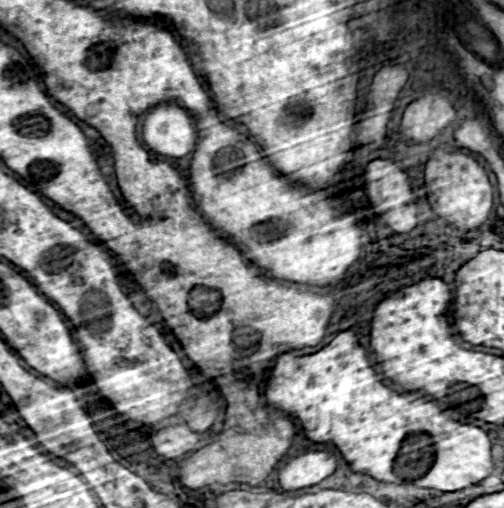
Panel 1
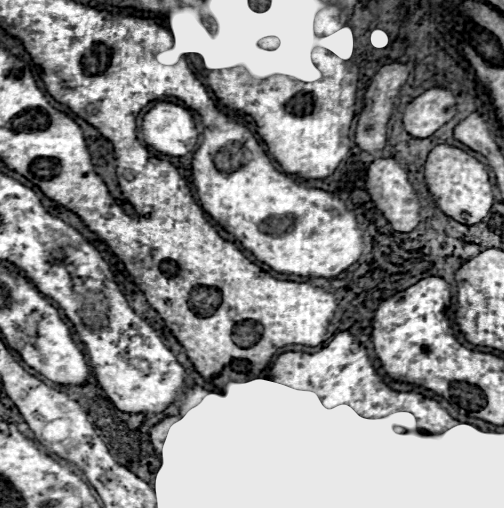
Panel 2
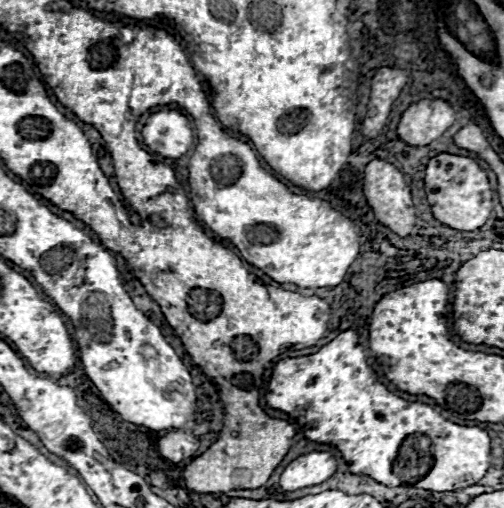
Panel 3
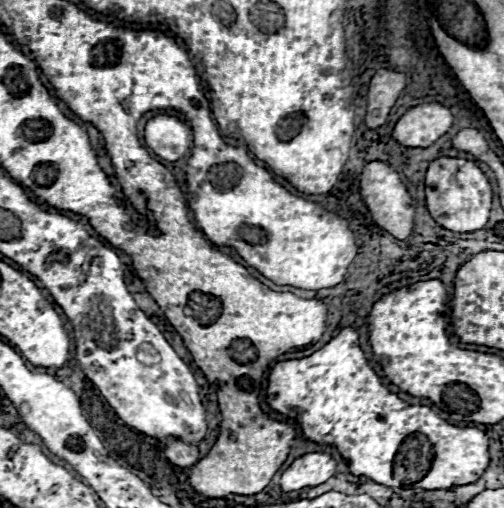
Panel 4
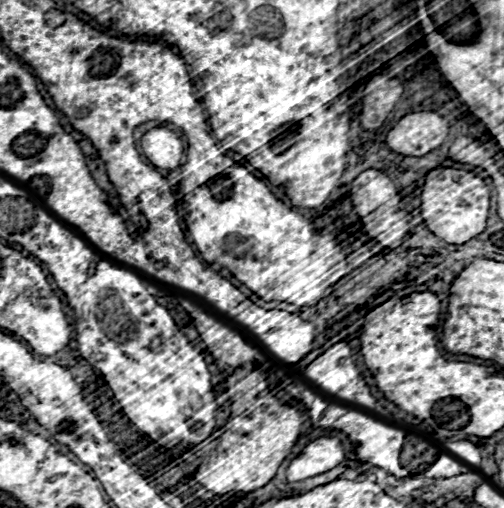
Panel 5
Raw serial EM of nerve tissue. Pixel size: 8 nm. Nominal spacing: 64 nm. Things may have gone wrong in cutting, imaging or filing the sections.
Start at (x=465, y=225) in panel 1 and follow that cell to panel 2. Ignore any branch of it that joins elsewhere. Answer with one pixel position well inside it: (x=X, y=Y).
(x=460, y=185)

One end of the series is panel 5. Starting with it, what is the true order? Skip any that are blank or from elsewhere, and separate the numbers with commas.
5, 4, 3, 1, 2

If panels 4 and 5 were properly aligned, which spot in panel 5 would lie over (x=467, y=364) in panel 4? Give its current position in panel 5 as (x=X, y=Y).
(x=460, y=376)

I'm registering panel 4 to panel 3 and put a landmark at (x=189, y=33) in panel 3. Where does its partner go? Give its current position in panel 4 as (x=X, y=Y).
(x=189, y=33)

